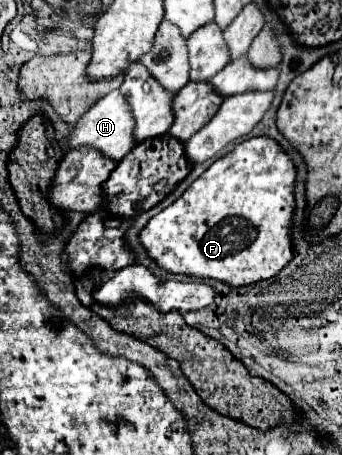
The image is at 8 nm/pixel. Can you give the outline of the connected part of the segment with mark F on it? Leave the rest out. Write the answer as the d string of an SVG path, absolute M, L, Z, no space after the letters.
M247 139L203 171L175 203L151 217L139 243L167 273L217 279L231 287L275 277L293 257L289 229L295 173L291 159L273 139Z

